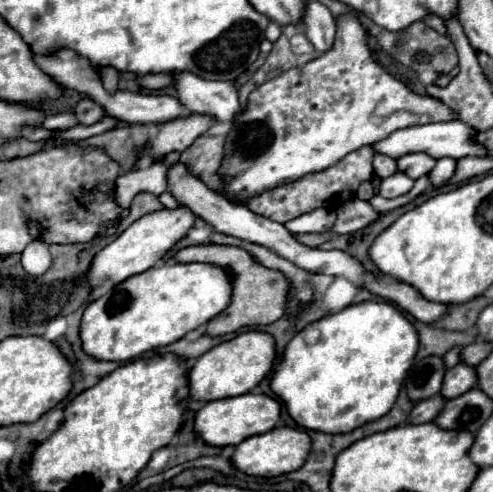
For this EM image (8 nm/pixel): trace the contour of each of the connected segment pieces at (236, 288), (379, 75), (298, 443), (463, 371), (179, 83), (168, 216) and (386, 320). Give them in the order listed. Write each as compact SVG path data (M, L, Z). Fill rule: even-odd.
M201 244L201 246L187 246L183 250L179 250L175 254L177 262L209 262L221 268L227 268L227 272L231 274L233 280L233 302L229 308L225 308L225 312L217 314L213 320L207 322L205 332L209 336L221 336L221 334L229 334L229 332L237 332L239 328L245 326L265 326L265 324L273 324L277 322L285 308L287 308L287 300L291 294L291 282L279 272L279 270L271 270L261 266L247 250L239 248L239 246L219 246L219 244Z
M355 14L341 16L337 20L337 38L331 52L309 60L303 68L295 66L281 72L249 94L247 108L237 116L231 132L225 136L223 160L217 170L225 180L225 192L233 204L245 204L249 198L277 188L279 184L291 184L311 172L335 166L349 152L359 150L361 146L371 146L399 128L457 120L455 112L451 112L451 108L447 108L439 98L415 94L403 82L387 74L371 58L365 38L367 32Z
M281 426L281 428L273 428L265 434L257 434L251 436L247 440L243 440L241 444L237 444L235 454L231 456L233 464L251 476L279 476L279 474L287 474L293 472L297 468L301 468L307 460L307 452L311 450L311 438L305 430L299 428L289 428L289 426Z
M457 364L455 368L447 370L445 380L443 380L443 388L441 388L441 396L451 400L475 386L477 386L477 370L471 368L469 364ZM471 376L473 376L473 382L471 382Z
M173 72L179 102L193 114L211 114L217 122L231 124L241 112L233 82L203 80L191 72Z
M163 208L151 214L145 214L137 222L133 222L115 242L105 246L91 262L89 270L89 284L93 288L105 284L107 280L115 280L117 284L127 280L133 274L141 274L147 268L151 268L157 260L161 260L181 238L187 236L187 232L193 228L197 220L197 214L193 214L189 208Z
M365 300L349 304L339 312L333 312L321 320L303 328L285 348L281 362L277 364L271 390L287 406L289 416L307 430L321 432L351 432L367 422L385 416L399 396L407 370L411 368L419 348L419 336L413 322L393 304Z

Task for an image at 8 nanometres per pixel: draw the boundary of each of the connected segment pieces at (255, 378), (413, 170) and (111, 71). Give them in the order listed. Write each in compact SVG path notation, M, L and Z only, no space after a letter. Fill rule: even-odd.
M257 330L243 332L233 340L227 340L211 348L207 354L203 354L193 362L189 370L191 398L209 402L209 400L247 394L263 378L267 378L267 374L273 370L273 364L275 364L275 338L267 332L257 332Z
M419 152L419 154L407 154L407 156L403 156L403 158L397 160L399 170L403 174L407 174L409 178L413 178L413 180L417 180L423 174L429 174L431 168L435 166L435 162L437 160L433 156L427 156L423 152Z
M103 66L103 68L99 70L99 76L101 76L103 86L105 86L109 92L115 92L117 80L119 80L119 70L115 70L115 68L111 68L111 66Z

